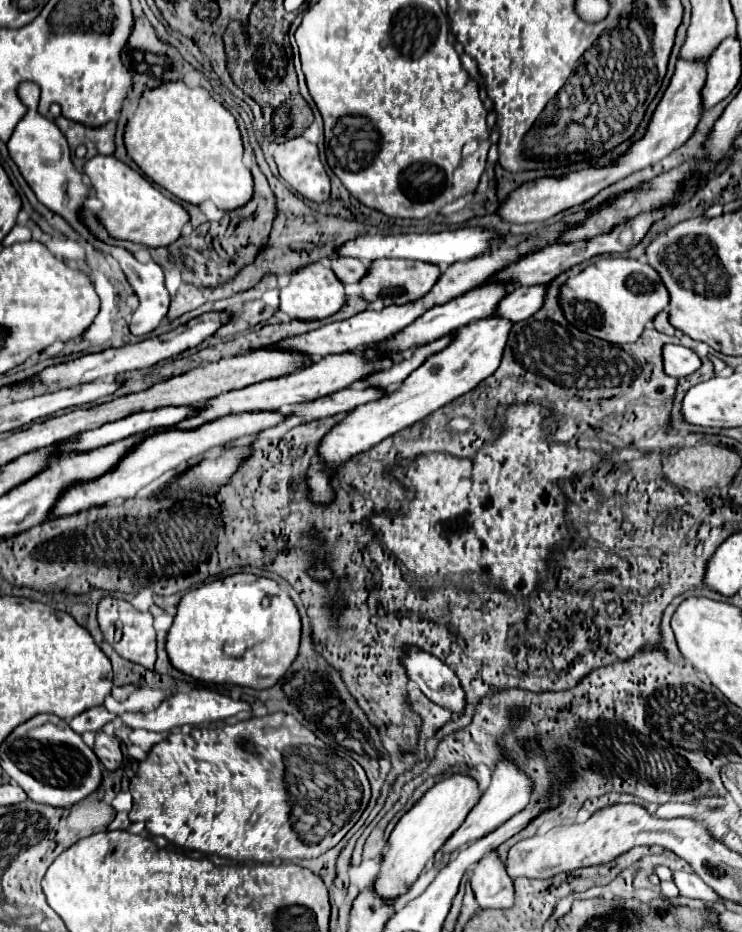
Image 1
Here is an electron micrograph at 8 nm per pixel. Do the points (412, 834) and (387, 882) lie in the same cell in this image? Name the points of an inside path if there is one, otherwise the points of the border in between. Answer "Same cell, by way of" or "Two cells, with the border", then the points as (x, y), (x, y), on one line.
Same cell, by way of (406, 859)

